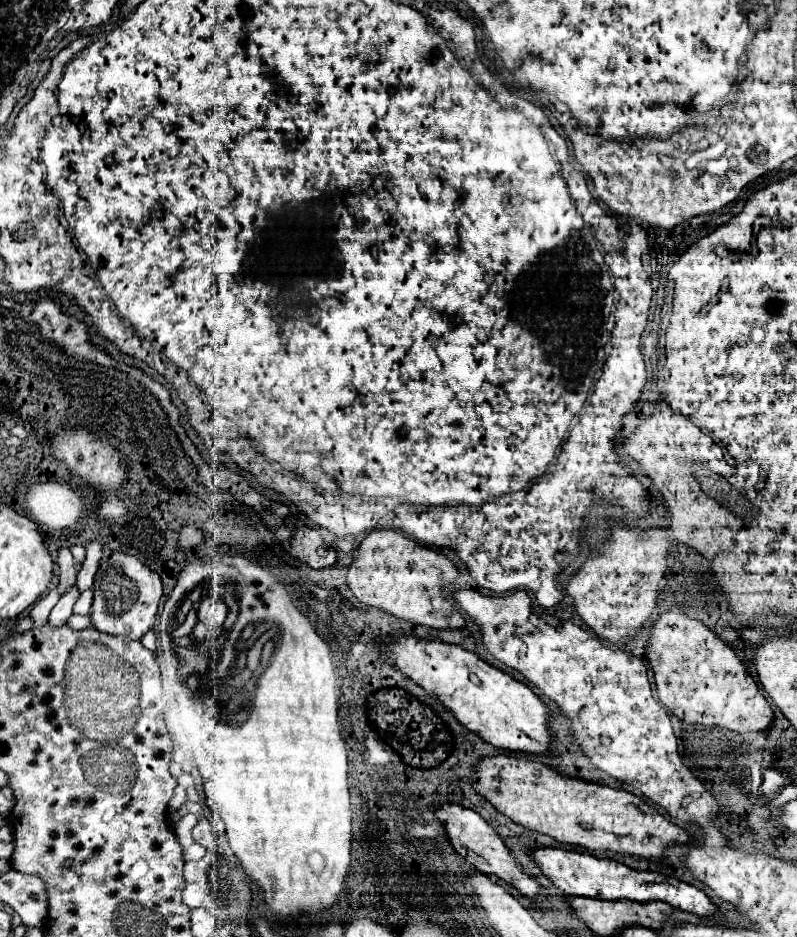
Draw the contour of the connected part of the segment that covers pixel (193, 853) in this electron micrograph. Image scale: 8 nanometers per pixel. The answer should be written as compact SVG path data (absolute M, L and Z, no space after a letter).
M193 843L191 846L183 848L183 859L184 862L194 861L198 862L206 854L206 849L196 843Z

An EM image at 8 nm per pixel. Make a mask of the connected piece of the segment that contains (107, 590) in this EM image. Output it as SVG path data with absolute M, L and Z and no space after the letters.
M114 551L106 563L100 565L94 579L92 625L98 631L140 639L156 623L156 611L162 597L162 581L156 571L138 561L126 551Z

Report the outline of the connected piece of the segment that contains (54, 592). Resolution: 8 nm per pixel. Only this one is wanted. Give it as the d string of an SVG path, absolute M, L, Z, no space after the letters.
M54 587L44 597L40 597L36 601L36 605L30 611L30 617L34 619L34 625L44 625L48 621L48 615L50 615L50 611L56 605L58 599L60 599L60 593L58 593L58 587Z

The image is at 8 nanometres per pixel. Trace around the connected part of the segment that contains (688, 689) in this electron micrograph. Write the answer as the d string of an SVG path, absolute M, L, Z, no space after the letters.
M662 613L652 625L646 657L654 671L660 703L678 719L718 725L738 733L762 731L770 725L774 715L756 681L734 651L702 621L680 613Z

